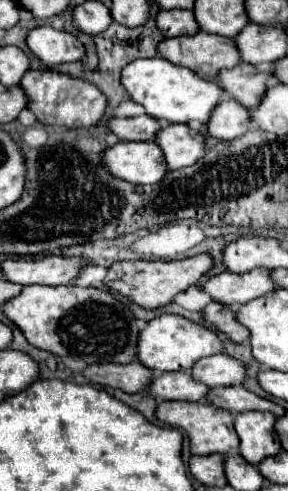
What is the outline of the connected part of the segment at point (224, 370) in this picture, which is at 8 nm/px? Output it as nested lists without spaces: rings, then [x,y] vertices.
[[[219,353],[199,359],[193,365],[191,375],[209,387],[225,387],[225,385],[229,387],[245,381],[247,367],[239,359],[229,357],[227,353]]]

